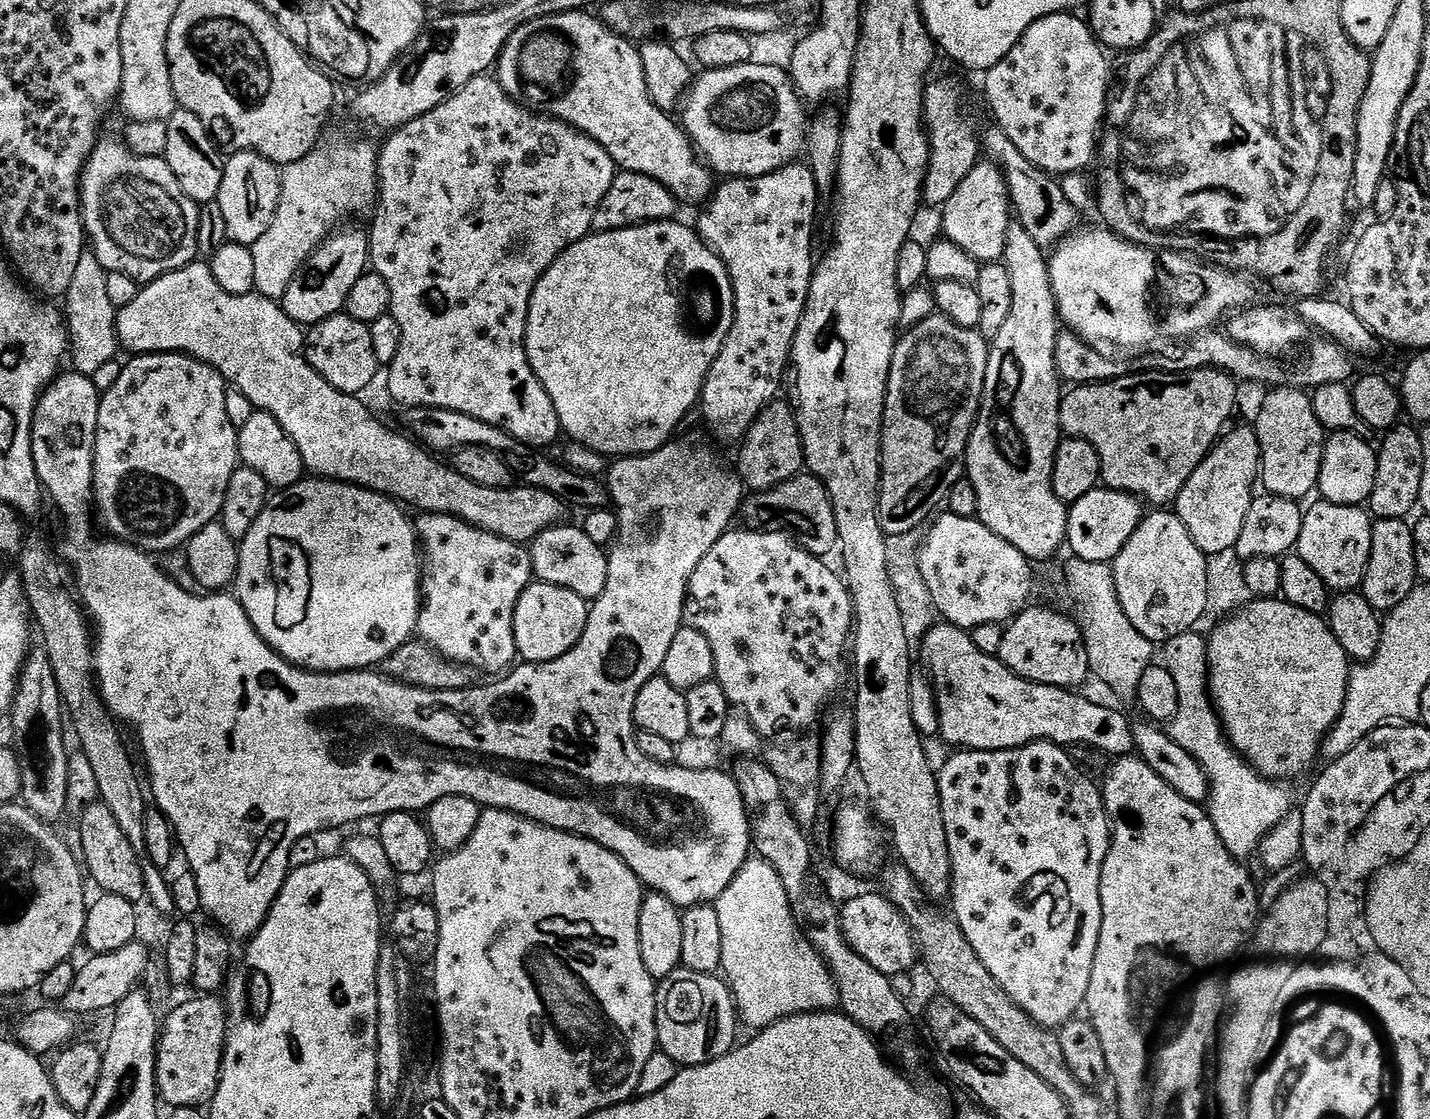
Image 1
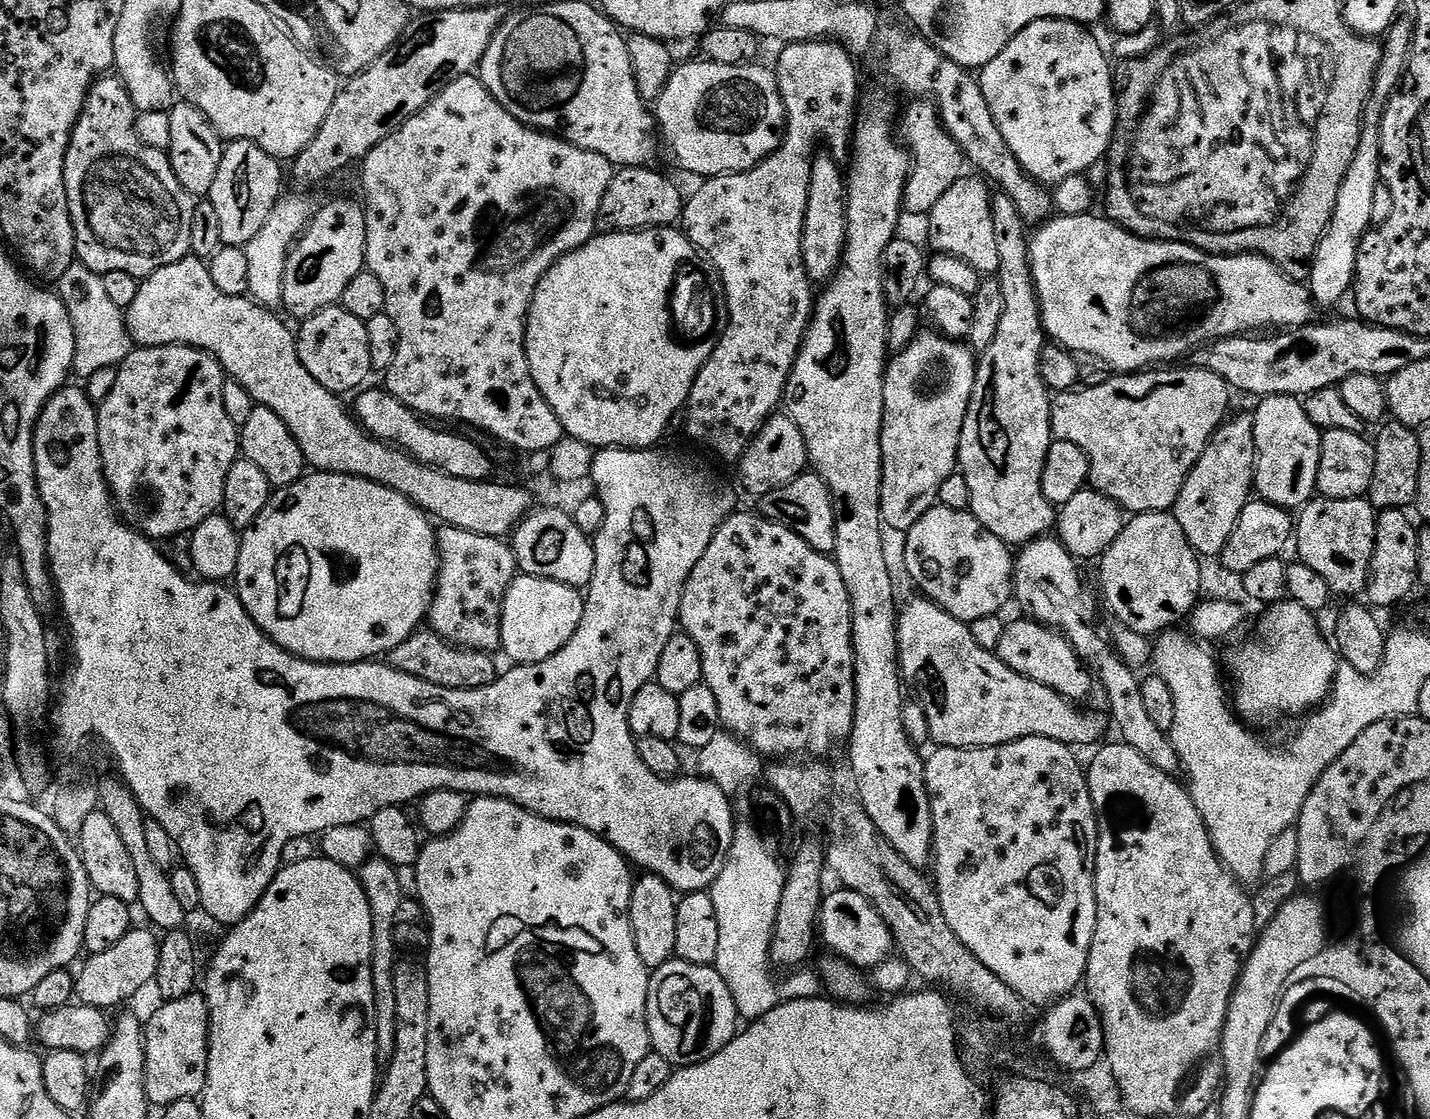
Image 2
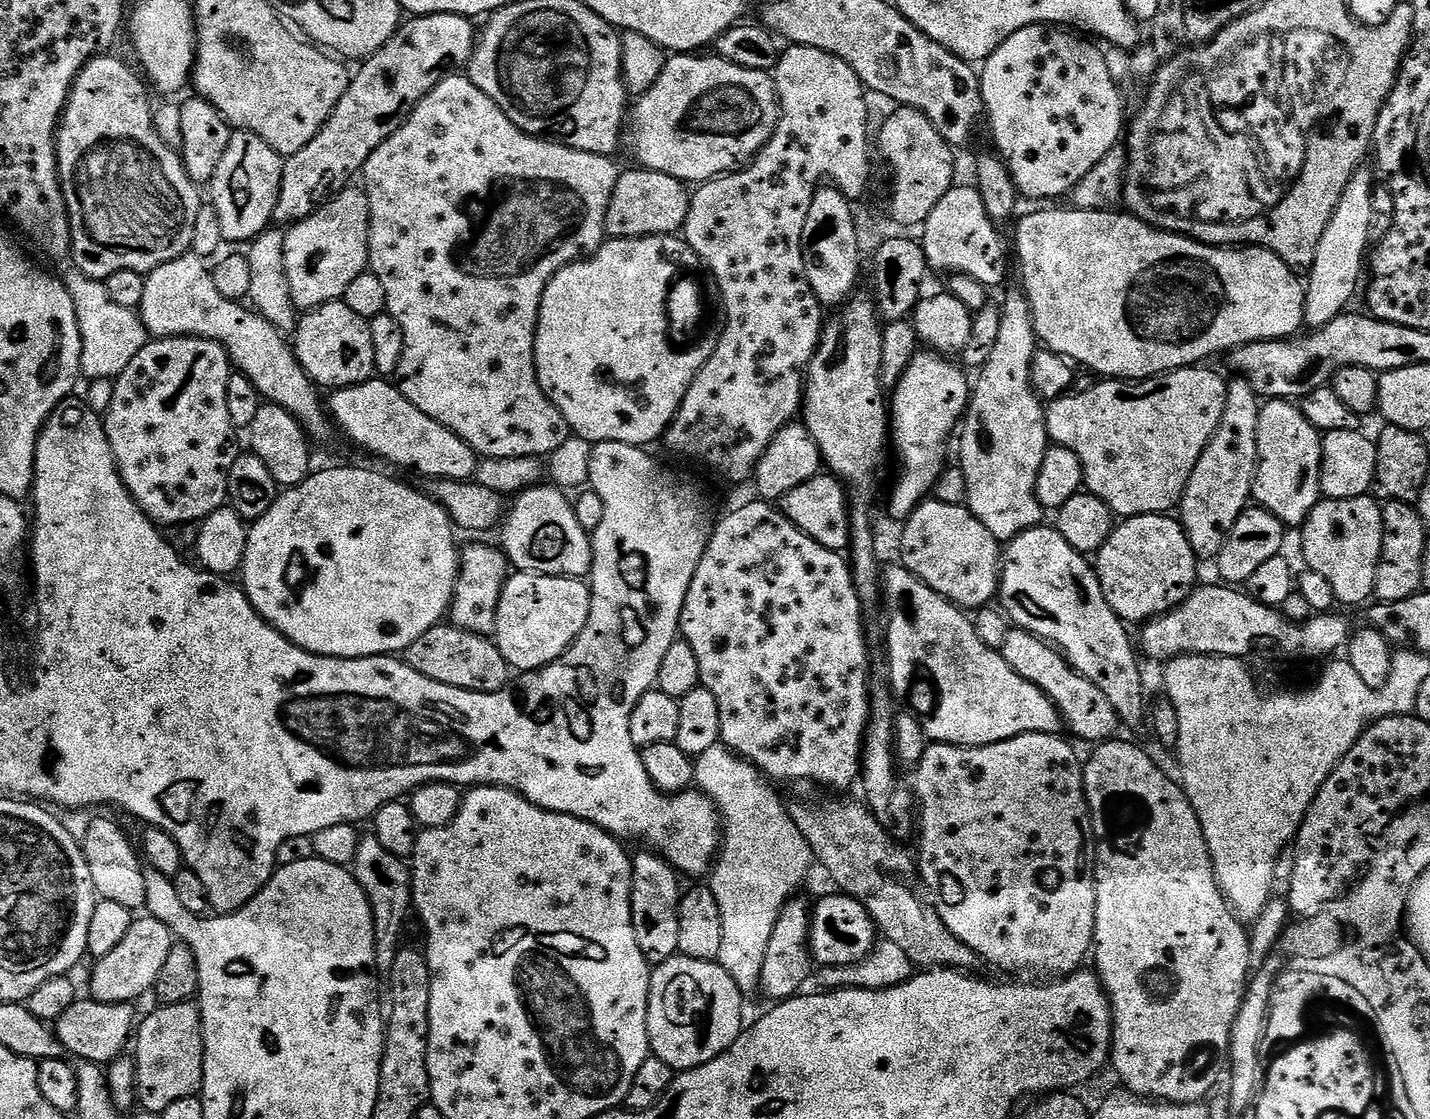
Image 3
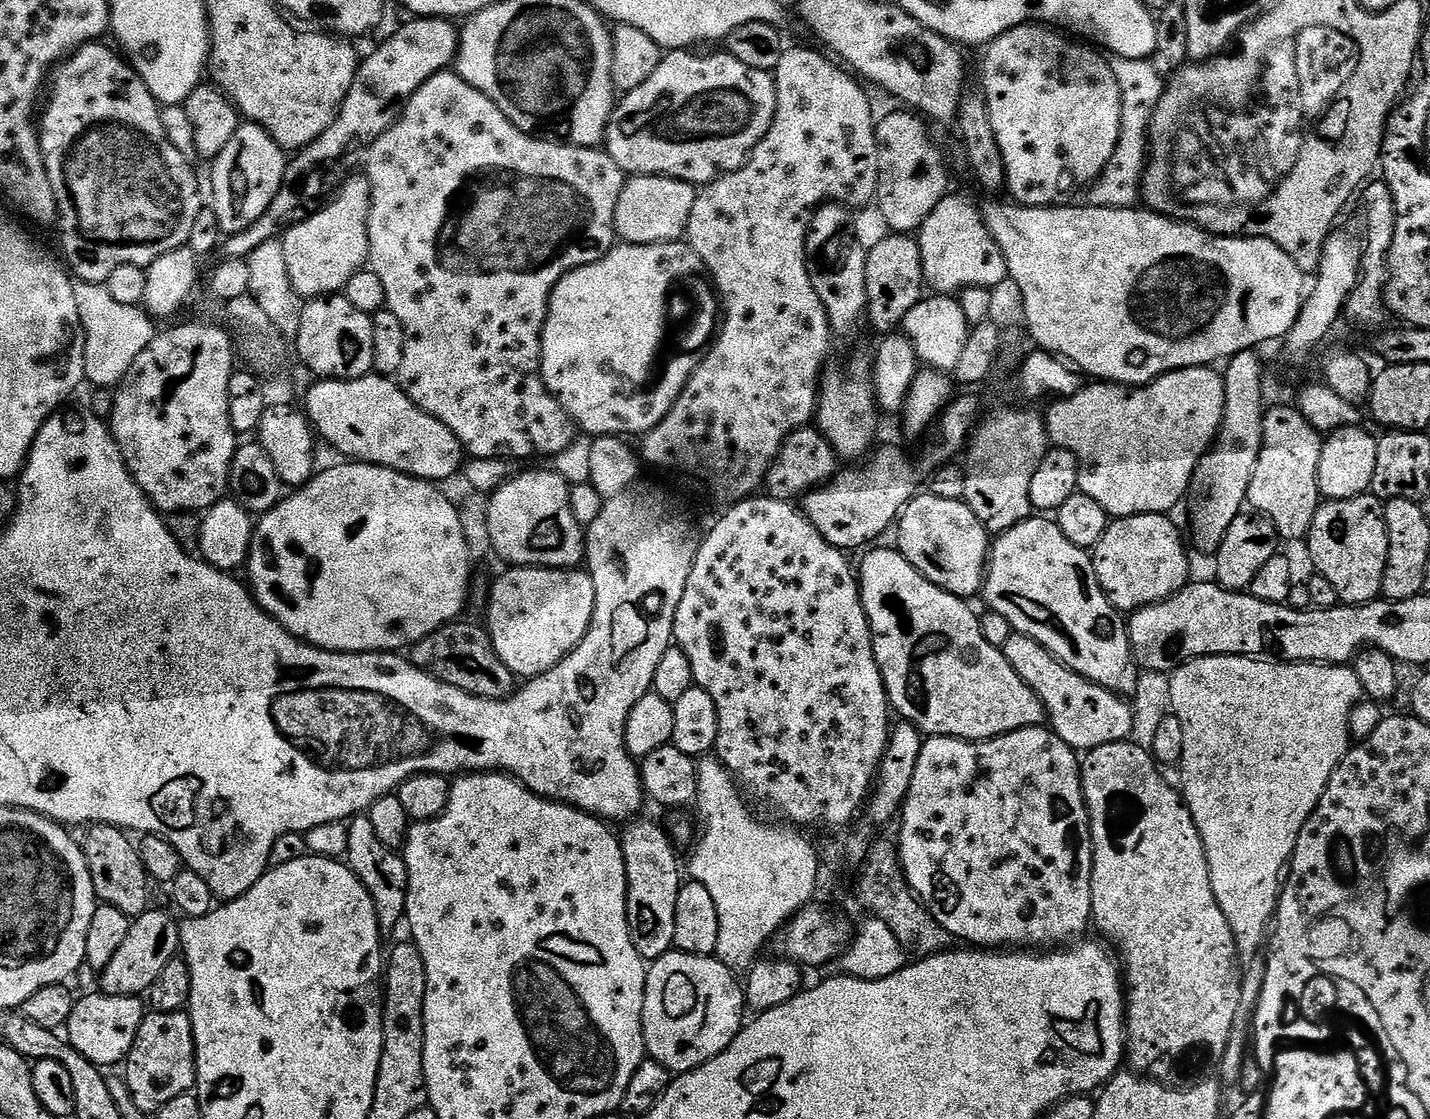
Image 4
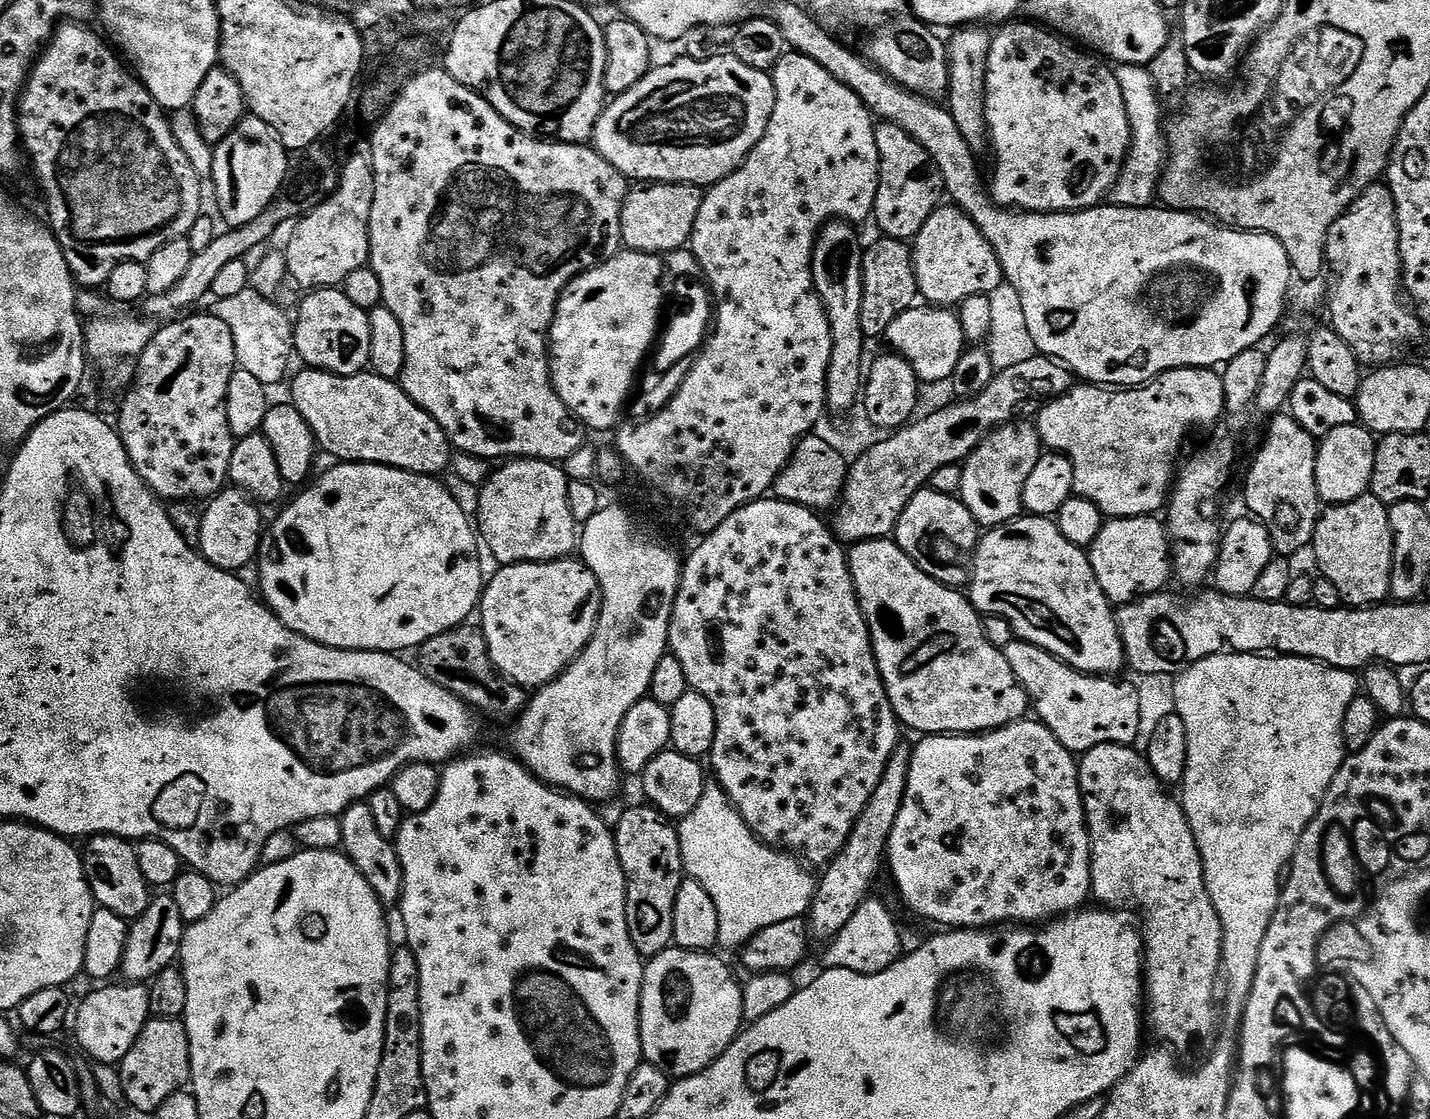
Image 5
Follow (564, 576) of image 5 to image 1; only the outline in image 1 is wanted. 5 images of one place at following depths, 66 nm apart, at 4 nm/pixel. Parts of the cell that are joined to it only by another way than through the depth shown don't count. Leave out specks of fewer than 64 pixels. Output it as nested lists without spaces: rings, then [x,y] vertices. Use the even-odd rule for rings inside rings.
[[[539,582],[529,584],[513,612],[517,657],[530,664],[545,664],[569,652],[588,625],[589,607],[589,601],[574,594],[574,590]]]

